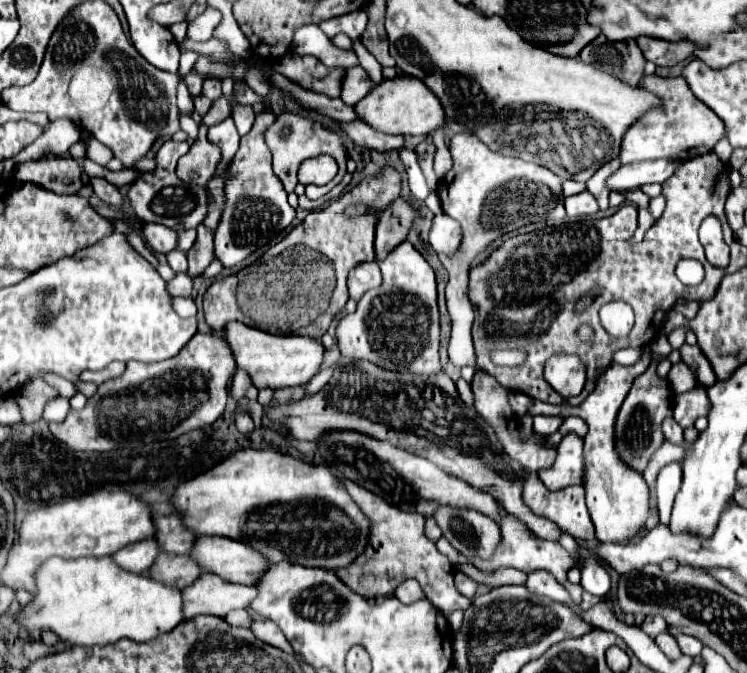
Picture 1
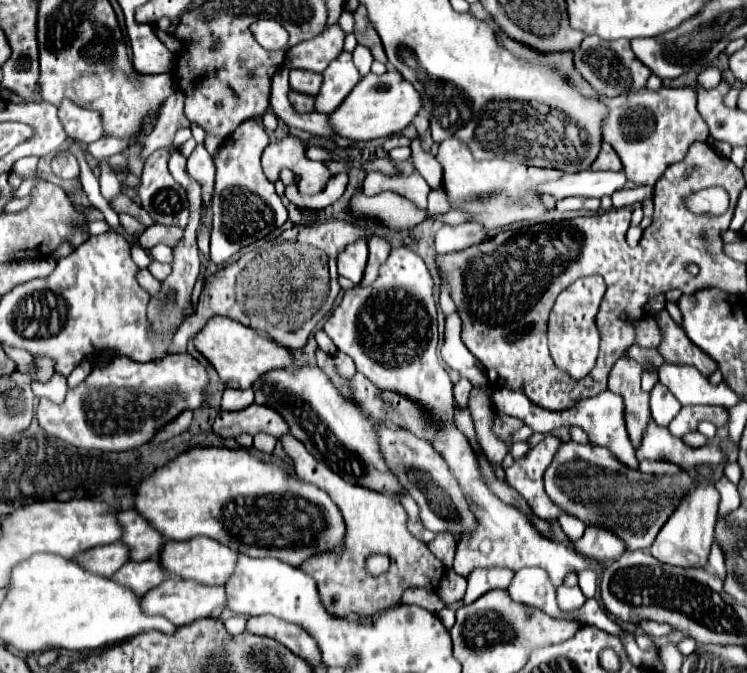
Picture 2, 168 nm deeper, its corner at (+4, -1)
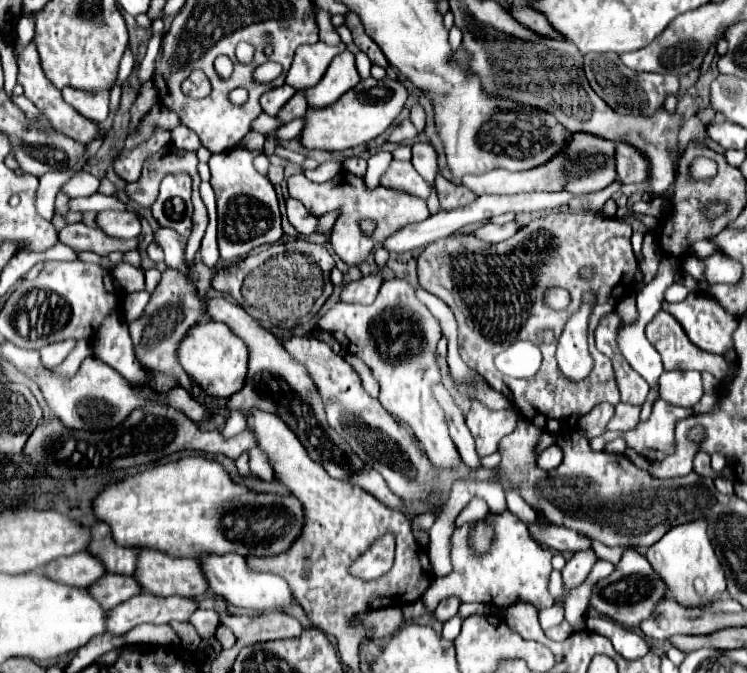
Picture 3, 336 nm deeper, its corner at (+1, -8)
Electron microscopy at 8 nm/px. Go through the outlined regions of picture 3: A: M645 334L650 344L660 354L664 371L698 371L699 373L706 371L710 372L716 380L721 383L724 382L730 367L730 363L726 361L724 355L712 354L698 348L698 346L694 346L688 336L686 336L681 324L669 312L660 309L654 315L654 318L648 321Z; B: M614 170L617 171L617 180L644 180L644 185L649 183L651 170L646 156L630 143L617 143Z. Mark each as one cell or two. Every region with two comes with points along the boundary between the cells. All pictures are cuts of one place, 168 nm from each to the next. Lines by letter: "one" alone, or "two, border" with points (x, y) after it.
A: one
B: one

